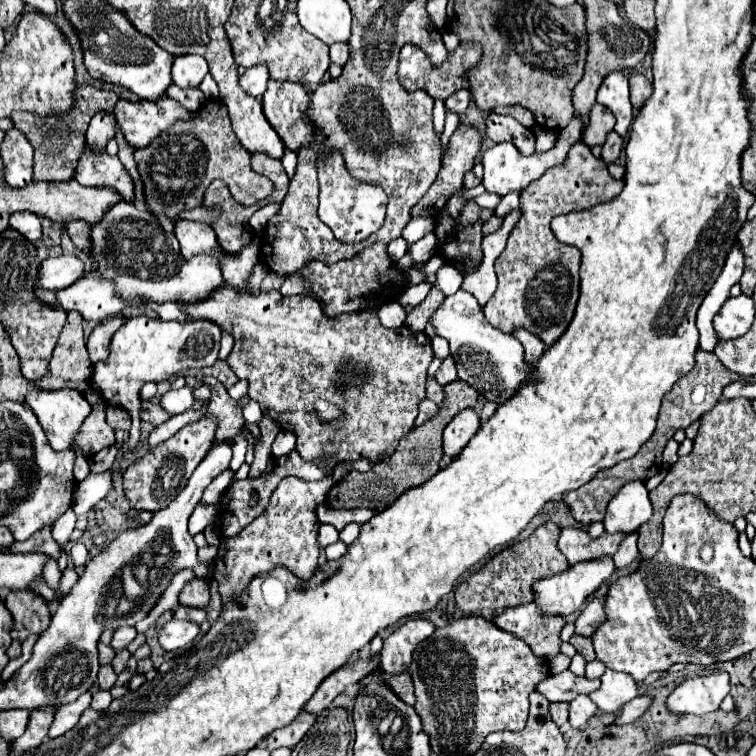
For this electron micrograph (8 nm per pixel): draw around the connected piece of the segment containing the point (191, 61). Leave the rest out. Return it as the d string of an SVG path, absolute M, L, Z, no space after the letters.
M180 55L172 65L172 79L178 87L198 87L208 73L208 63L200 55Z

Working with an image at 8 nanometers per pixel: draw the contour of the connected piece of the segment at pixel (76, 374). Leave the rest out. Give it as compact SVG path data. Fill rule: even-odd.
M70 311L54 349L50 371L44 379L36 381L36 385L42 389L86 389L90 375L92 363L88 363L88 351L82 335L82 315L78 311Z

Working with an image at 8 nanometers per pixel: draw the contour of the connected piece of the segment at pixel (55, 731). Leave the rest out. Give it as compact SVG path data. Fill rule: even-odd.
M86 691L86 693L82 693L74 703L68 703L68 705L58 707L58 709L56 709L54 723L52 723L52 727L50 727L50 737L60 737L62 733L70 731L70 729L78 723L82 711L88 709L90 699L92 699L92 693Z

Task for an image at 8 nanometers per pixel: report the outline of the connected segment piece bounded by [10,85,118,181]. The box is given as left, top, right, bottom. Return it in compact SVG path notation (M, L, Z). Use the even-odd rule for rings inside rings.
M80 85L74 91L74 103L66 113L60 115L12 113L10 119L16 123L16 129L20 129L34 147L34 181L70 181L74 177L78 159L84 153L84 133L90 119L100 111L114 113L116 101L118 101L116 93L102 91L92 85Z

